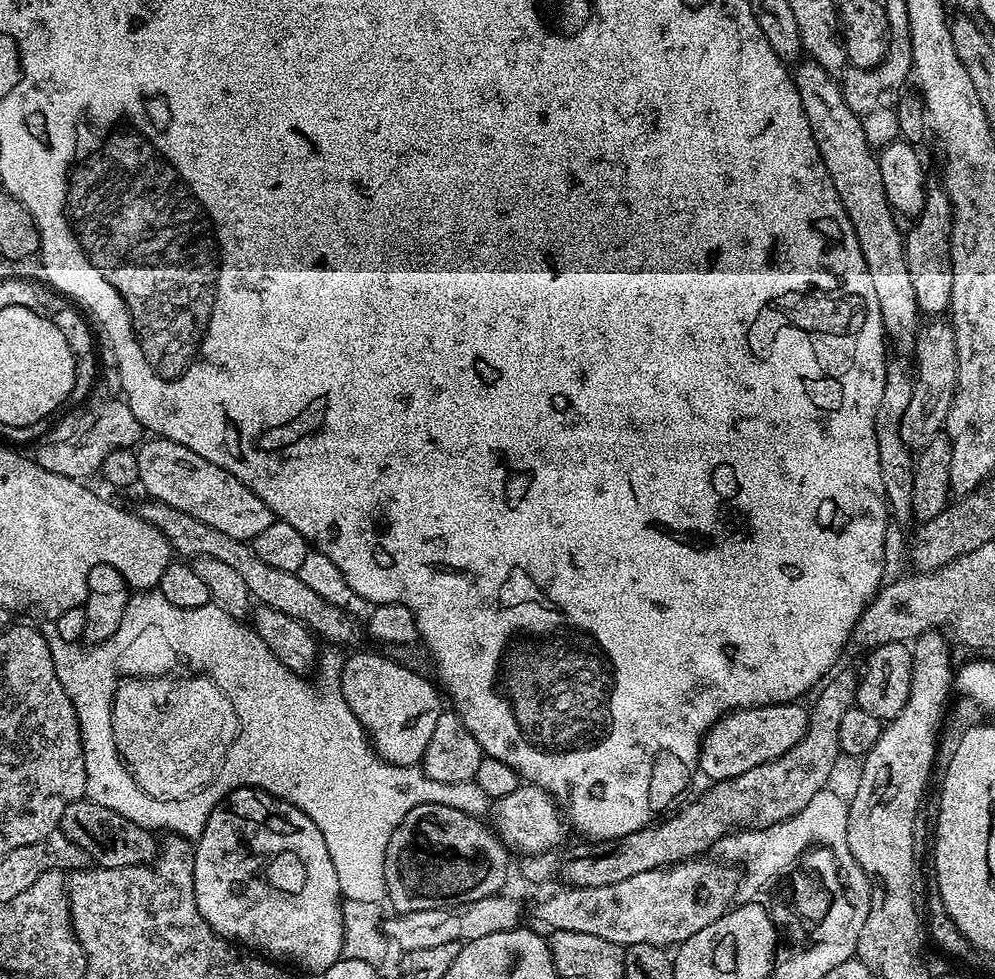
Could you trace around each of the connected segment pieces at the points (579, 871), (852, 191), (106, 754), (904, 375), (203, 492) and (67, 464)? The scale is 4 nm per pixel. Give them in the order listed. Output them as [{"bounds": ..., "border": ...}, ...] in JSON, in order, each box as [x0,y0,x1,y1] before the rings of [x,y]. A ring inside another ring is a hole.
[{"bounds":[559,671,858,888],"border":[[[837,671],[815,693],[815,696],[817,695],[816,701],[810,704],[808,714],[808,729],[804,737],[798,742],[798,746],[786,750],[786,754],[774,758],[773,761],[747,770],[740,777],[713,783],[710,787],[712,789],[705,796],[690,801],[681,812],[673,811],[671,815],[664,818],[669,818],[669,820],[661,819],[659,822],[653,822],[647,828],[638,830],[634,834],[620,837],[618,841],[585,843],[588,844],[585,848],[578,849],[565,864],[563,861],[559,865],[559,875],[561,877],[564,875],[565,881],[563,883],[573,888],[608,886],[610,883],[625,881],[626,878],[631,878],[634,874],[639,874],[642,871],[666,868],[669,865],[676,865],[685,861],[687,858],[699,857],[701,854],[707,853],[704,851],[711,844],[712,847],[717,845],[725,836],[737,830],[769,828],[771,824],[781,824],[783,820],[789,820],[790,817],[799,814],[812,801],[814,794],[823,792],[829,787],[828,779],[831,778],[832,771],[836,768],[836,759],[841,759],[842,756],[838,742],[838,726],[842,723],[846,710],[850,710],[855,705],[858,676],[855,671],[853,673],[839,672]]]},{"bounds":[794,59,922,353],"border":[[[801,59],[794,68],[796,89],[802,98],[802,110],[806,110],[806,122],[810,122],[810,130],[814,134],[814,142],[818,146],[818,154],[822,154],[822,162],[830,174],[830,182],[834,182],[834,190],[838,190],[838,198],[854,226],[854,234],[858,238],[858,246],[862,250],[862,258],[866,262],[866,270],[870,270],[870,278],[874,281],[874,294],[878,297],[878,310],[882,314],[884,335],[897,348],[897,353],[911,353],[916,346],[916,333],[922,327],[922,313],[914,298],[914,282],[910,282],[910,270],[906,266],[904,253],[905,233],[896,225],[897,217],[886,198],[885,187],[879,169],[877,153],[871,144],[866,142],[866,133],[862,131],[862,122],[854,118],[854,110],[846,106],[844,89],[841,81],[833,73],[822,70],[816,60]]]},{"bounds":[43,590,490,904],"border":[[[144,590],[133,595],[126,606],[126,614],[122,618],[122,626],[114,630],[114,634],[106,642],[95,646],[85,647],[83,643],[67,644],[56,633],[55,623],[43,625],[44,637],[48,639],[50,652],[54,658],[54,666],[58,670],[58,678],[63,682],[68,697],[74,702],[80,733],[84,738],[84,761],[86,762],[86,796],[87,799],[98,802],[98,806],[107,806],[130,822],[140,824],[149,830],[165,828],[165,833],[184,837],[193,842],[199,840],[202,830],[206,826],[208,816],[225,800],[236,788],[260,788],[279,800],[290,802],[298,806],[322,830],[322,838],[326,838],[326,850],[330,850],[330,858],[334,862],[334,870],[338,874],[338,886],[344,900],[374,902],[380,904],[385,899],[388,887],[384,877],[384,863],[386,862],[386,846],[390,842],[390,834],[414,810],[414,806],[423,804],[441,804],[454,806],[454,810],[462,810],[462,814],[487,817],[490,812],[488,795],[471,780],[455,784],[454,782],[434,782],[427,776],[423,767],[407,768],[387,764],[382,757],[376,755],[364,727],[354,718],[350,706],[346,706],[346,698],[340,693],[340,677],[337,669],[328,668],[320,676],[317,684],[311,684],[299,672],[291,672],[262,642],[262,638],[251,627],[245,626],[237,617],[230,615],[226,610],[218,607],[215,602],[197,608],[183,608],[174,606],[174,602],[166,602],[166,598],[159,590]],[[148,764],[152,767],[152,777],[148,784],[152,788],[144,788],[144,771]]]},{"bounds":[875,359,915,522],"border":[[[891,359],[888,363],[886,382],[883,384],[883,394],[878,411],[875,414],[875,437],[878,438],[878,466],[881,467],[882,486],[885,500],[888,502],[893,519],[900,522],[911,521],[915,457],[902,440],[902,417],[910,406],[910,398],[913,397],[914,378],[905,359]]]},{"bounds":[136,438,273,542],"border":[[[163,438],[145,439],[139,445],[136,457],[139,487],[145,488],[151,499],[160,500],[166,506],[174,506],[174,510],[182,510],[190,514],[190,518],[198,518],[198,522],[206,522],[206,526],[214,526],[214,530],[230,534],[230,538],[251,542],[273,522],[270,506],[266,506],[266,502],[254,494],[254,490],[238,482],[238,478],[222,470],[222,466],[206,462],[206,458],[194,454],[194,450],[186,450],[186,446],[178,442]]]},{"bounds":[34,399,142,482],"border":[[[123,399],[95,400],[76,406],[73,412],[65,411],[55,421],[57,424],[41,438],[40,445],[34,451],[38,466],[71,480],[84,482],[89,479],[87,476],[95,477],[99,473],[108,454],[119,448],[135,449],[141,443],[142,429],[138,418],[134,418],[134,410],[130,410]]]}]

